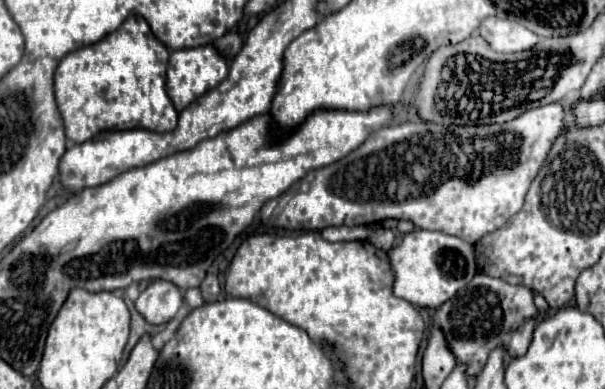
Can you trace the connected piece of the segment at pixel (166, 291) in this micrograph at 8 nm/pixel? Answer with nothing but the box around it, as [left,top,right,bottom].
[136,280,182,324]

